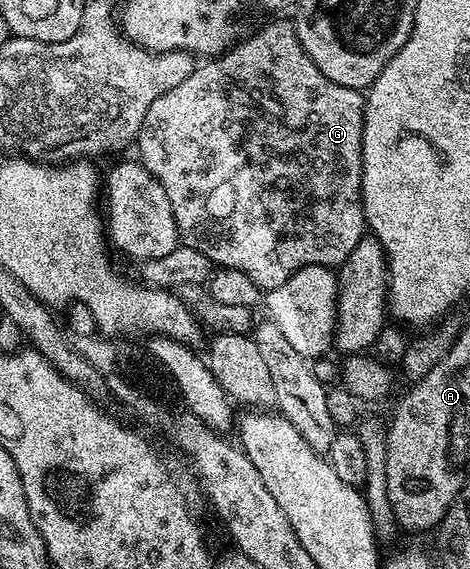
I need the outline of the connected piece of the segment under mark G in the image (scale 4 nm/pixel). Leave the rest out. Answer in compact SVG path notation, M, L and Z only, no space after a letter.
M288 17L273 18L276 19L273 23L258 28L249 39L241 38L223 55L201 62L194 73L182 81L182 85L162 93L162 97L158 97L158 101L146 109L138 140L139 162L159 181L162 189L166 189L166 197L170 197L170 209L174 209L174 221L180 234L179 242L204 253L217 268L241 270L264 293L285 285L303 266L339 268L346 257L350 257L350 249L354 249L354 245L358 245L358 241L366 235L364 203L360 199L365 96L355 87L330 81L330 77L326 77L326 73L314 65L306 49L302 49L295 22L291 18L284 18Z

